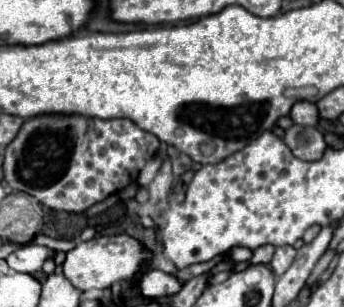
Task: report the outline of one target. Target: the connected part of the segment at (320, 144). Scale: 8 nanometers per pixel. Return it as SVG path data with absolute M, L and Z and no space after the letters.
M291 125L285 131L283 141L293 151L293 155L303 161L321 159L323 151L327 147L325 137L317 127L305 127L305 125Z

